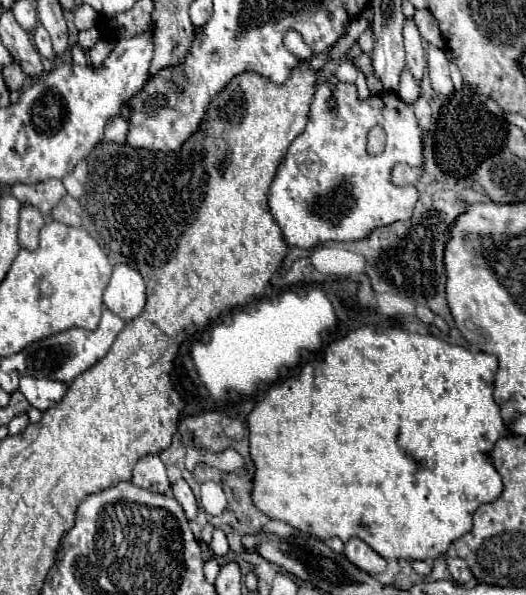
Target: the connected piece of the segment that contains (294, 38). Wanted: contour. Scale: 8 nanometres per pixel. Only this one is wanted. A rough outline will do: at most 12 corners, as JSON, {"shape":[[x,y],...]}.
{"shape":[[294,29],[286,33],[284,45],[296,57],[312,55],[302,35]]}

